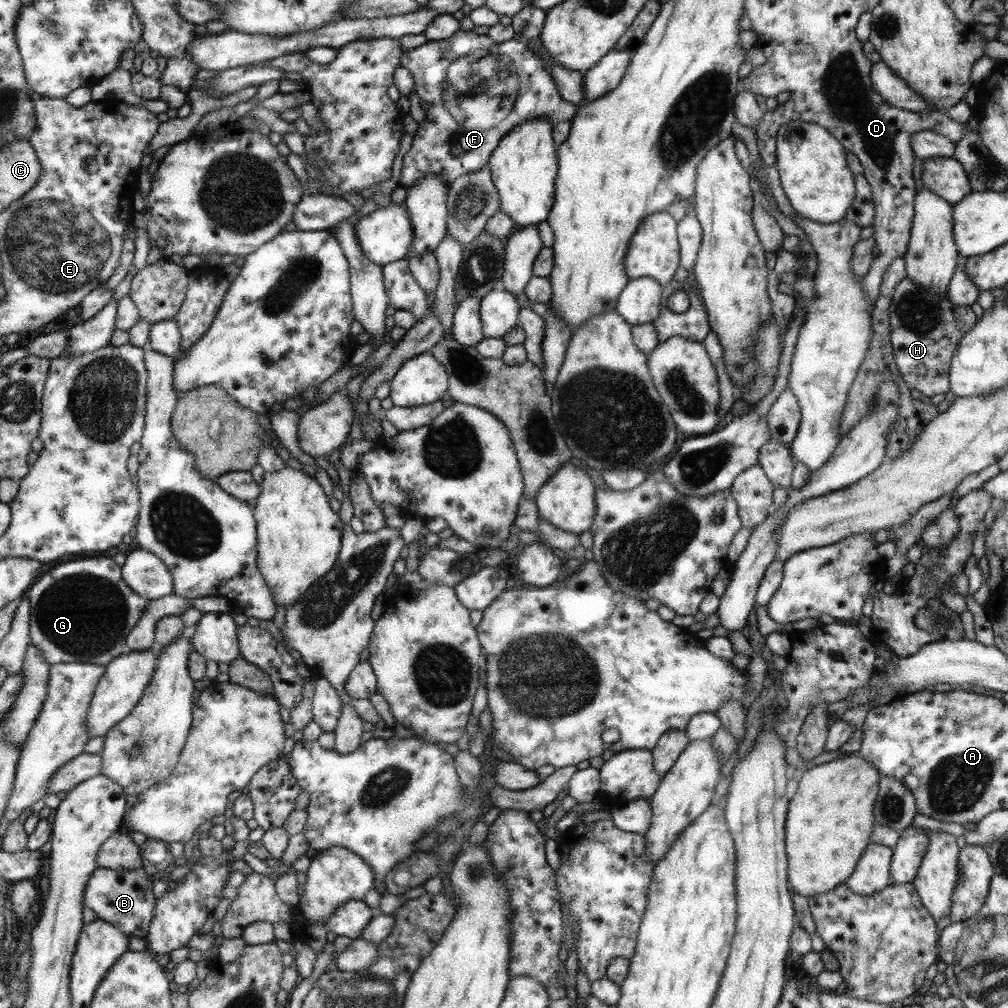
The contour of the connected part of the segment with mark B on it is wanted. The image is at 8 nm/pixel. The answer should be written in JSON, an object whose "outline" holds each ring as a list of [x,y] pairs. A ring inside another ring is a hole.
{"outline":[[[100,867],[88,884],[86,908],[92,909],[98,918],[115,924],[116,928],[128,936],[145,939],[151,929],[151,922],[155,919],[155,907],[158,903],[153,894],[154,880],[144,868],[112,870]]]}

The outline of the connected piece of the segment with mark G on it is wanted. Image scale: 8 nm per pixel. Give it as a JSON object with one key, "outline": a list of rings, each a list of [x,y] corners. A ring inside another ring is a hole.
{"outline":[[[85,557],[60,563],[43,574],[28,592],[32,603],[31,635],[33,644],[41,648],[43,656],[52,665],[60,663],[109,664],[128,653],[128,635],[146,611],[148,600],[138,596],[123,575],[123,567],[114,558]]]}

